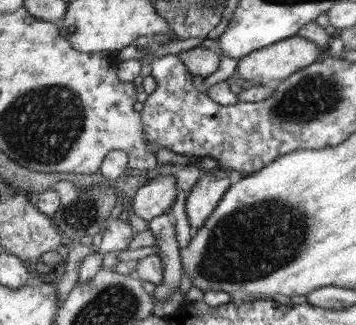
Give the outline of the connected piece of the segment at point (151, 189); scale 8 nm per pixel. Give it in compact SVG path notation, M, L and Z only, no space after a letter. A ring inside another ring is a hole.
M161 175L148 180L133 197L131 207L140 218L150 221L166 214L176 200L177 179L172 175Z

